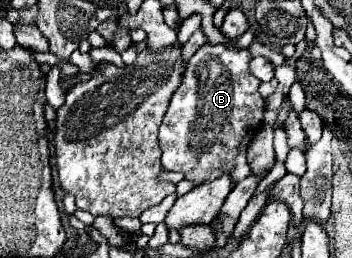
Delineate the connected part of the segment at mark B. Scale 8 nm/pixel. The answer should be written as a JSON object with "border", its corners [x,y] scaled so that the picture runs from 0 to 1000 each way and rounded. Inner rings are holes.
{"border":[[[585,167],[545,213],[545,229],[528,252],[523,314],[500,345],[500,360],[483,391],[483,415],[466,446],[466,469],[455,484],[455,516],[449,516],[466,655],[523,671],[523,694],[545,702],[551,717],[619,694],[636,671],[659,678],[659,702],[676,709],[676,702],[688,702],[688,686],[705,686],[716,671],[716,655],[699,624],[699,578],[705,578],[710,547],[722,539],[727,508],[739,500],[739,477],[744,477],[739,461],[750,438],[750,384],[733,360],[739,314],[705,267],[710,229],[716,229],[716,213],[705,190],[648,182],[636,167],[619,167],[619,174]],[[625,609],[648,609],[648,632],[636,647],[642,663],[631,663],[631,671],[619,671]]]}

